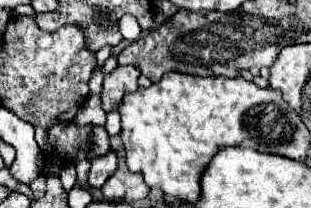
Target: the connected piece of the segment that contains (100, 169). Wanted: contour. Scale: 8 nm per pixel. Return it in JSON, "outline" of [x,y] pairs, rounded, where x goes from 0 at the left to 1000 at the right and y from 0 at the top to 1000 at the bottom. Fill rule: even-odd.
{"outline":[[[350,726],[344,745],[305,755],[293,774],[286,813],[286,889],[293,899],[331,899],[331,880],[376,822],[376,736]]]}

